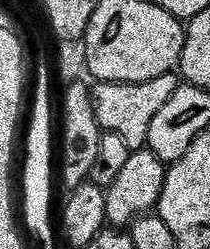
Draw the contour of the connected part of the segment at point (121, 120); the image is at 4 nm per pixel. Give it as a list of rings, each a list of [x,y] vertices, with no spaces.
[[[175,74],[154,77],[148,83],[101,83],[97,82],[91,88],[94,101],[94,117],[98,121],[101,132],[122,137],[132,151],[142,151],[147,148],[150,137],[150,124],[162,110],[162,105],[170,101],[176,91],[178,79]]]

